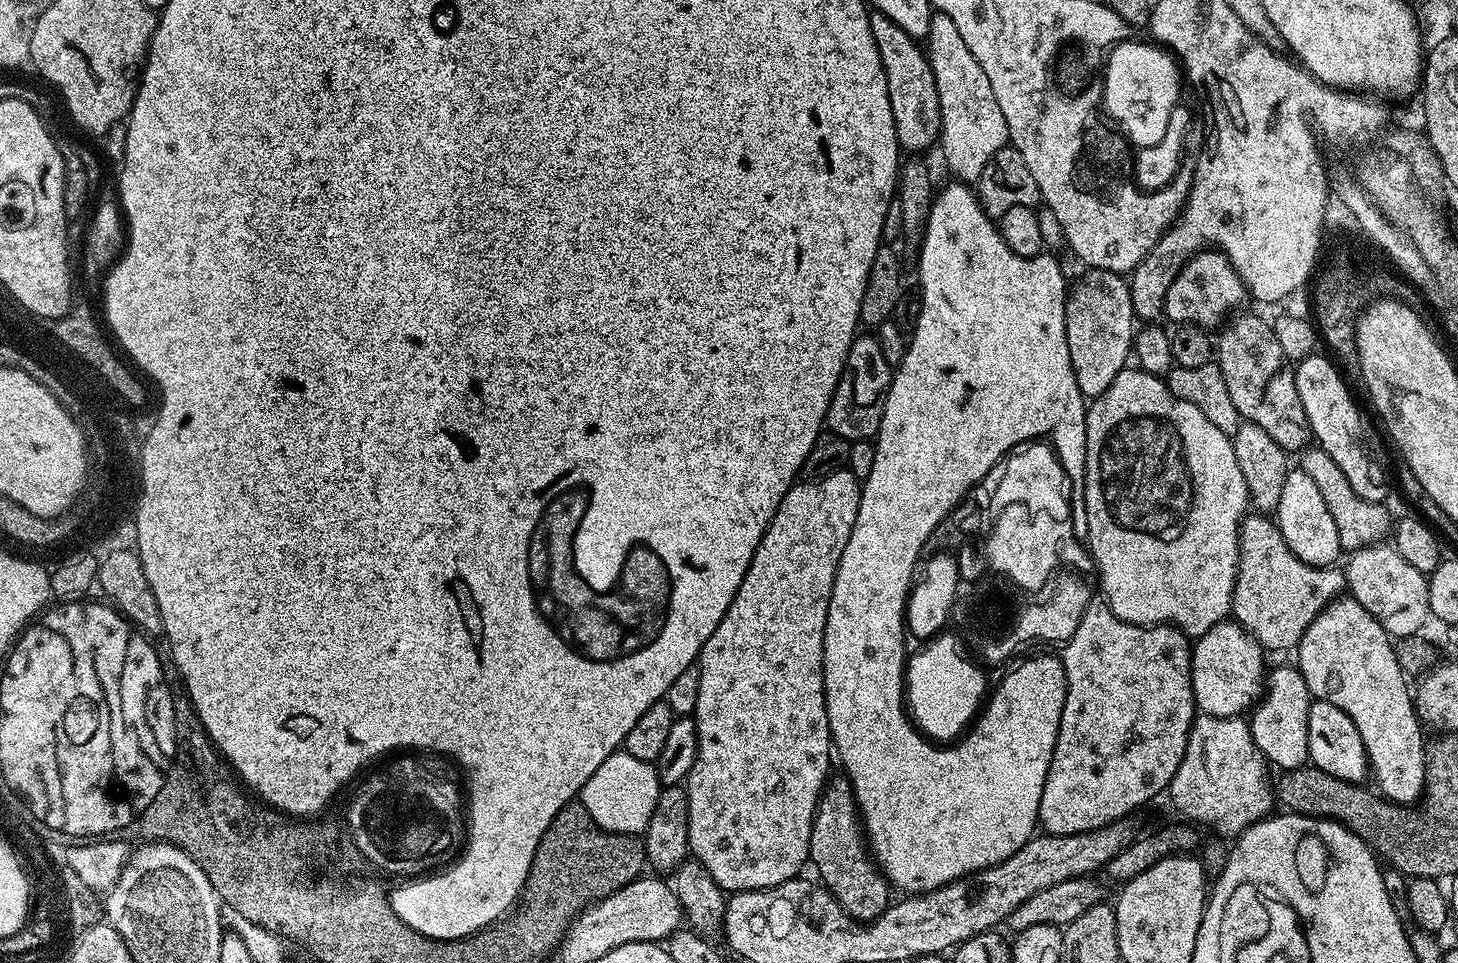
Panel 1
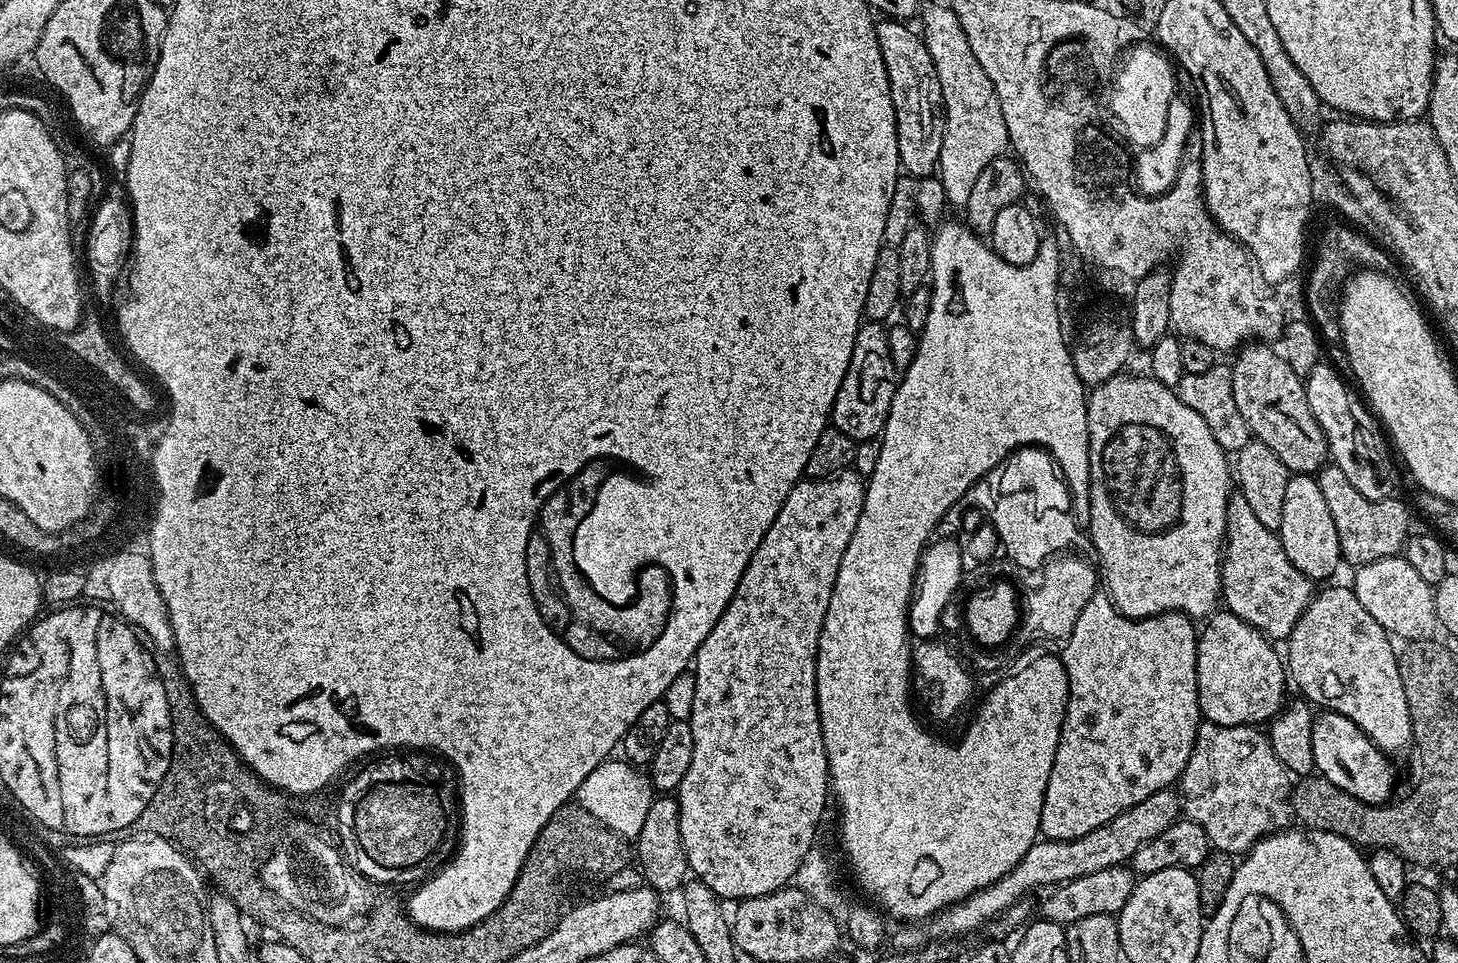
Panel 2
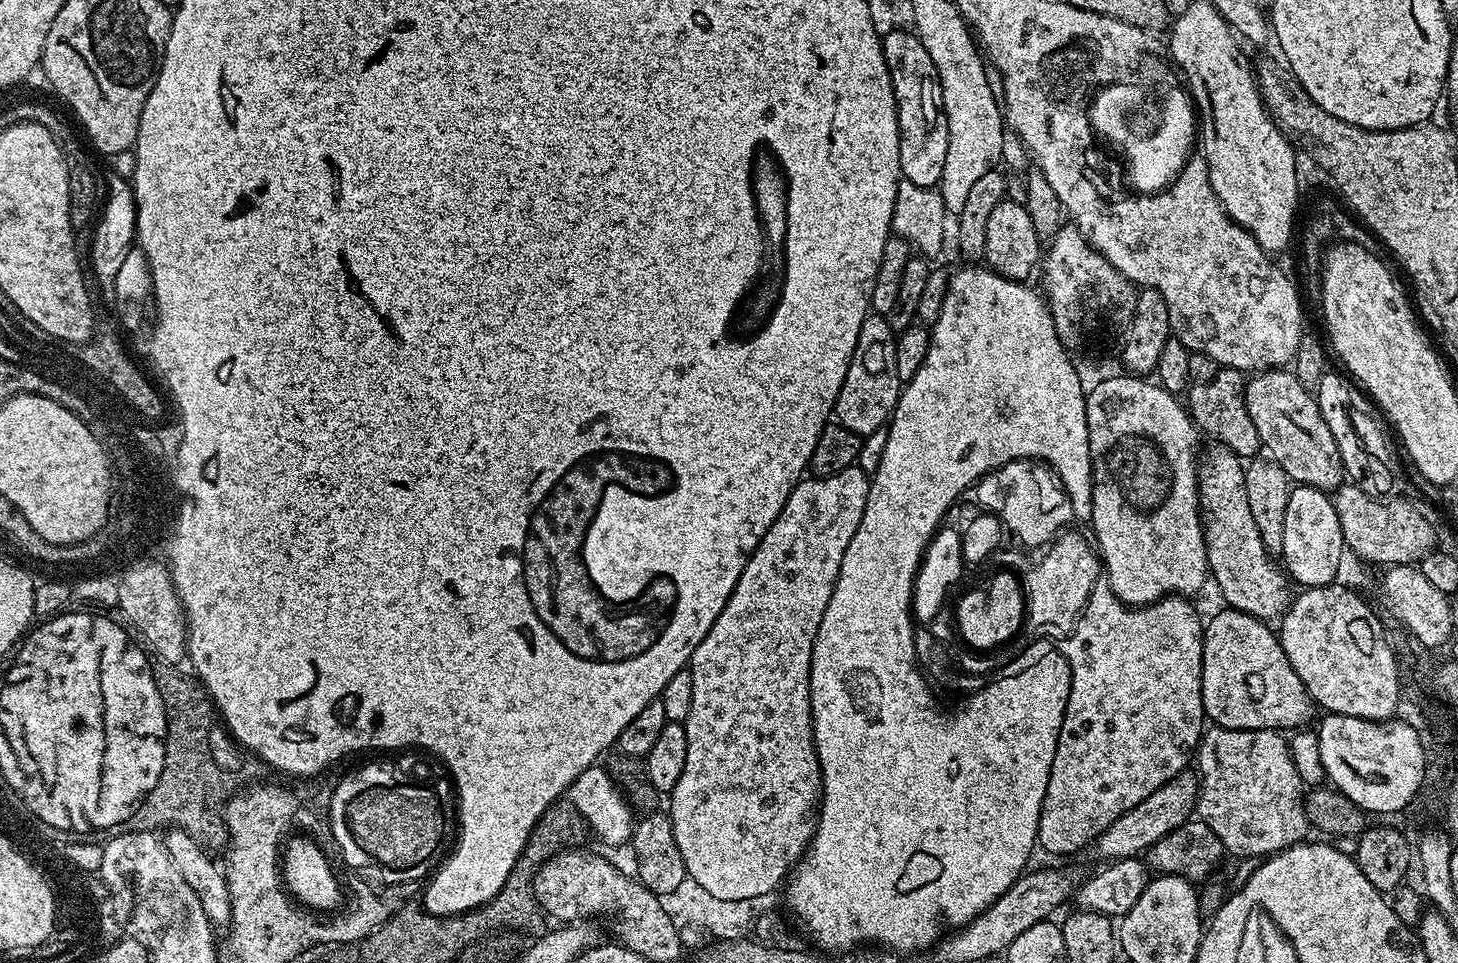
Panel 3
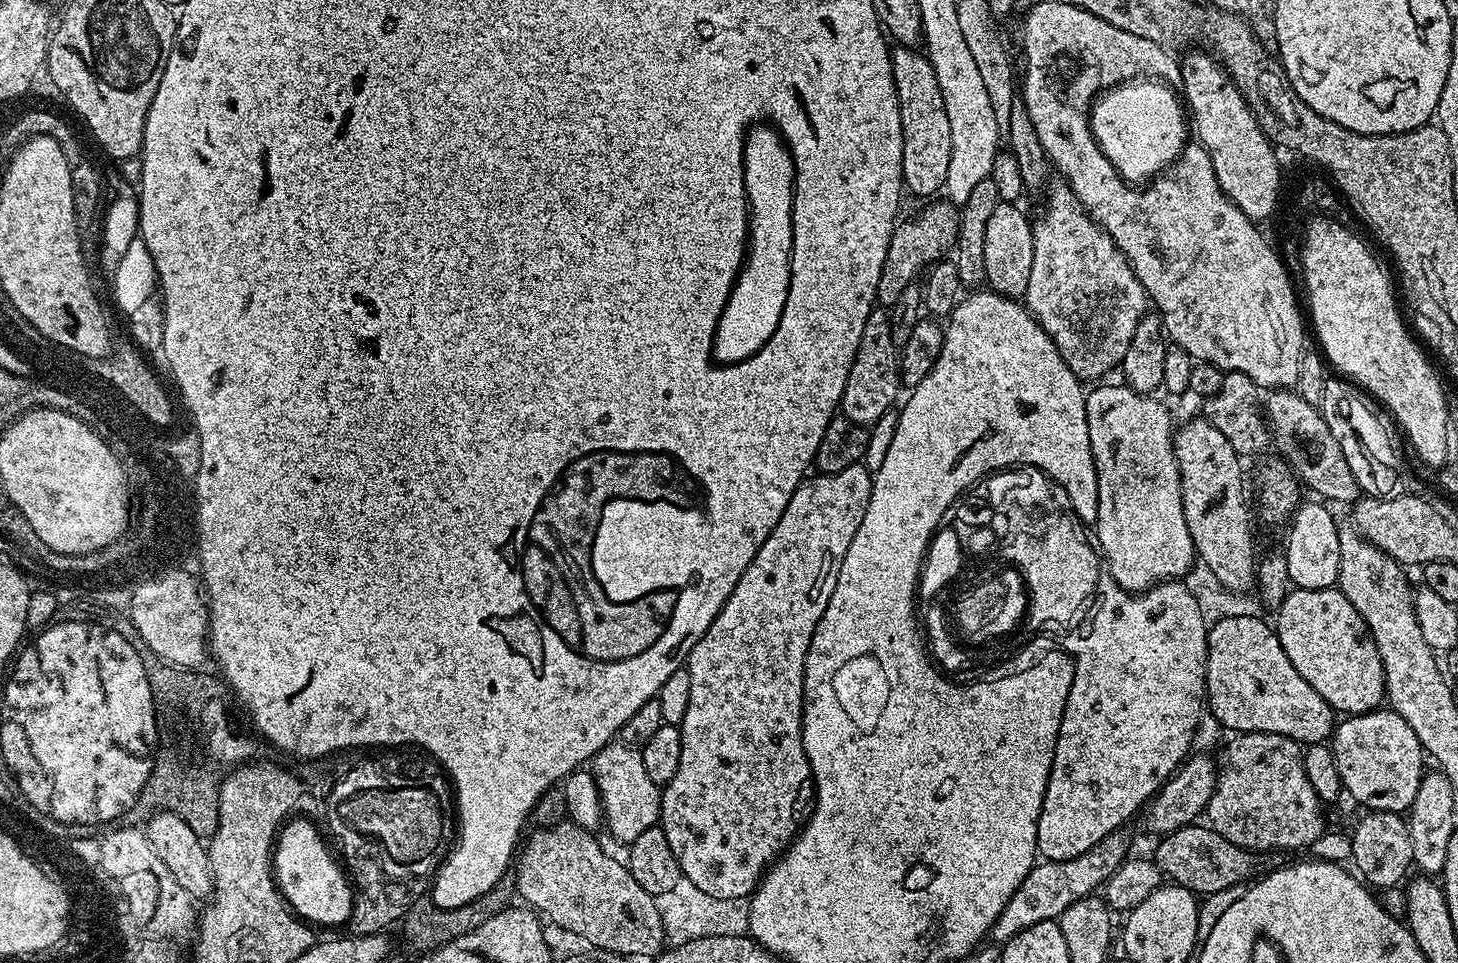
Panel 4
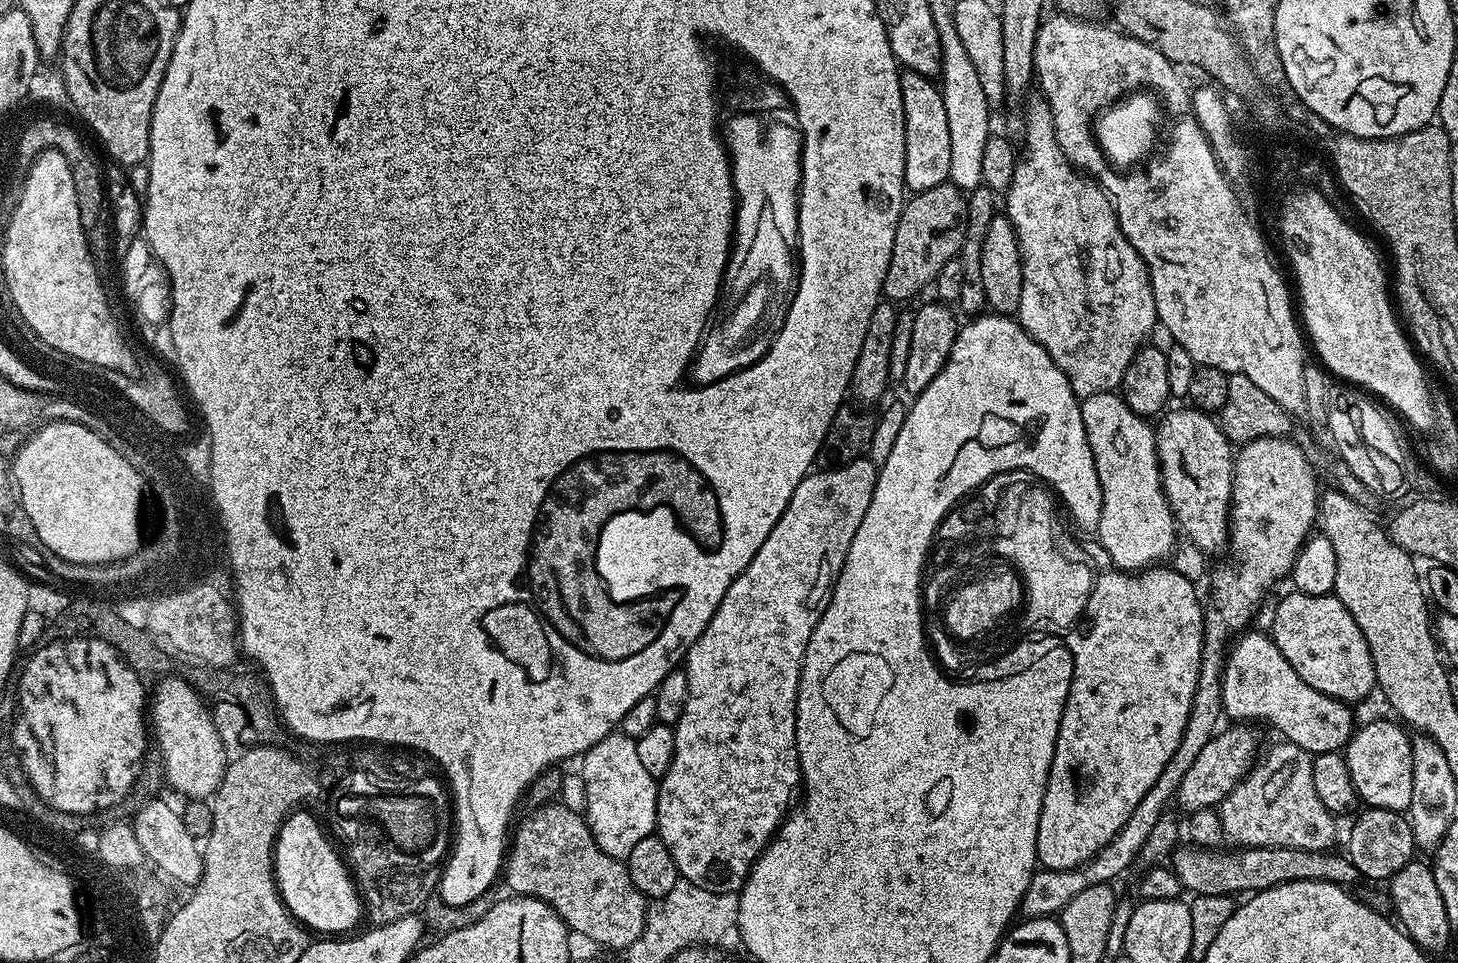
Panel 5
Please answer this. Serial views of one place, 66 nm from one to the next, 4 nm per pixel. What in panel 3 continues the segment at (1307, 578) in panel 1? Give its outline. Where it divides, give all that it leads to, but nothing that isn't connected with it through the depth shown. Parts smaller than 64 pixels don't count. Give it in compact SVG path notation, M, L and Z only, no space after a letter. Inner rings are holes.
M1212 442L1209 445L1208 461L1205 464L1203 461L1198 472L1204 541L1208 547L1208 571L1211 579L1213 581L1216 579L1216 588L1224 595L1223 603L1227 607L1237 608L1239 612L1245 612L1265 622L1272 622L1272 619L1275 621L1283 617L1289 604L1292 603L1293 585L1290 583L1287 571L1266 550L1262 542L1262 534L1258 534L1258 526L1250 515L1250 502L1246 502L1245 465L1241 457L1236 456L1229 448L1221 444Z

